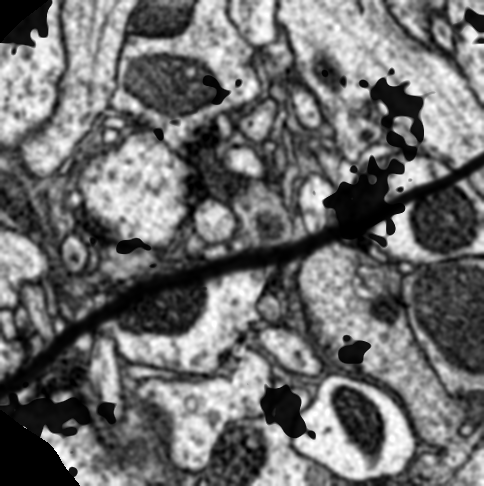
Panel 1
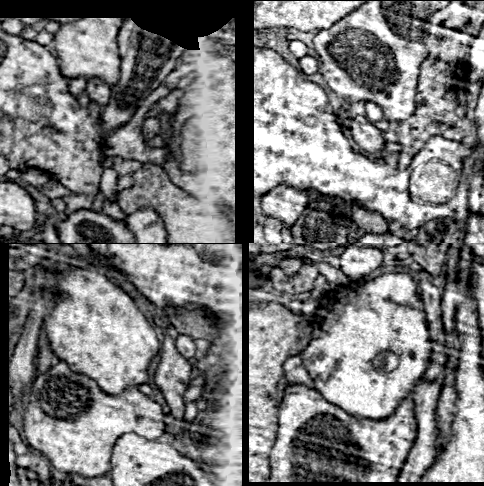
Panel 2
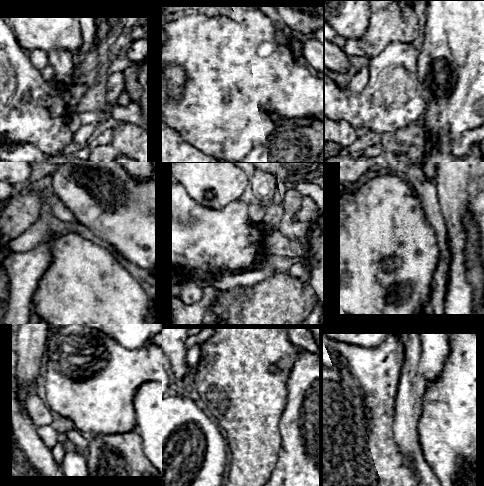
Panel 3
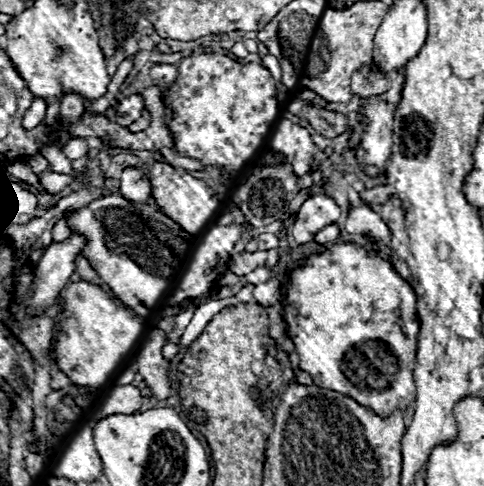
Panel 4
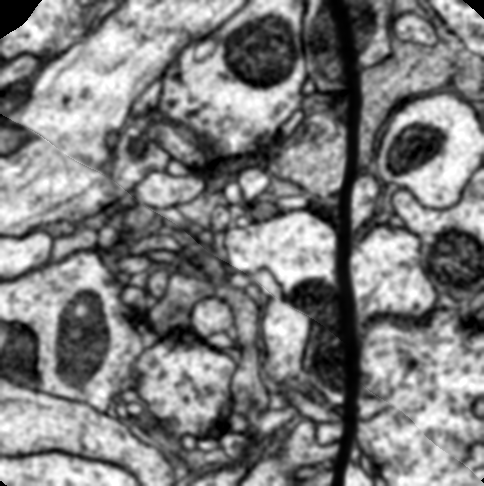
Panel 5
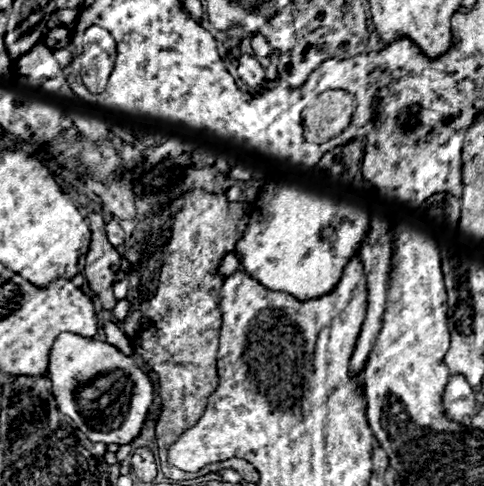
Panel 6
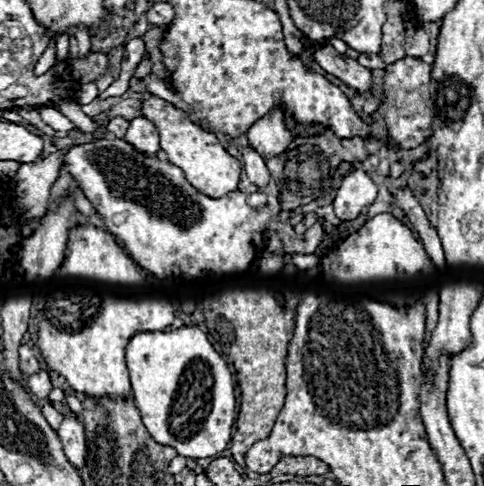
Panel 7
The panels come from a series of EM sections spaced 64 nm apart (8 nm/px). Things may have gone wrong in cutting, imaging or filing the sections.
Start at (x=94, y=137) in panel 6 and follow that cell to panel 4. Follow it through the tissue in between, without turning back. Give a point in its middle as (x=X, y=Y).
(x=135, y=186)

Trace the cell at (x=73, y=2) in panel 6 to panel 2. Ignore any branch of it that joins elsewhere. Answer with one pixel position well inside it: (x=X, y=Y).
(x=126, y=143)

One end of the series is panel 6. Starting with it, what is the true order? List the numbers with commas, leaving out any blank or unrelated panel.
6, 2, 3, 7, 4, 1, 5

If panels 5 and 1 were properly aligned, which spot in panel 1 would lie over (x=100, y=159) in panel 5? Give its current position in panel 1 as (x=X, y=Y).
(x=338, y=128)

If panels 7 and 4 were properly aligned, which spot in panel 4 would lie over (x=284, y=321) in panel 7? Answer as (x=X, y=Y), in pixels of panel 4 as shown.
(x=260, y=411)

